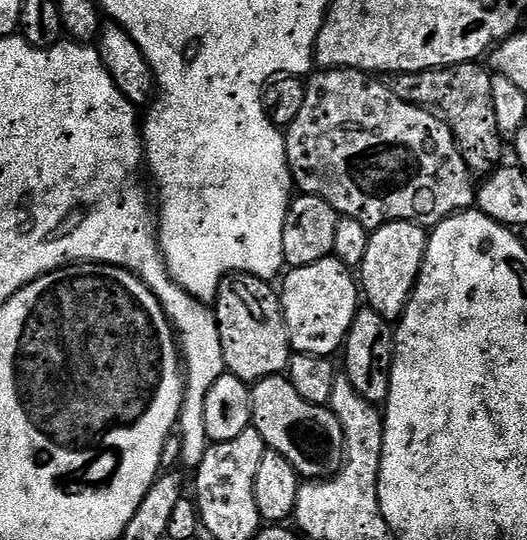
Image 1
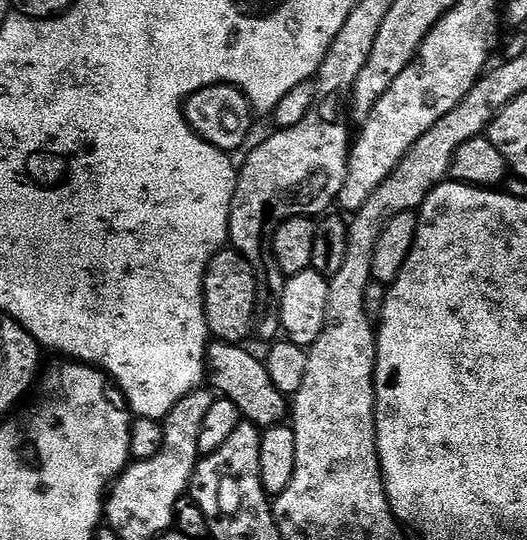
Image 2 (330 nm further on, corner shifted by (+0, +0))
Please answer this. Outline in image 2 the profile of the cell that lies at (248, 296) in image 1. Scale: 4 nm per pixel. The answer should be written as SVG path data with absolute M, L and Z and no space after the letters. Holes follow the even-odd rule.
M222 250L208 263L204 275L204 313L208 319L209 333L216 340L243 345L244 339L253 335L256 322L256 275L241 252Z

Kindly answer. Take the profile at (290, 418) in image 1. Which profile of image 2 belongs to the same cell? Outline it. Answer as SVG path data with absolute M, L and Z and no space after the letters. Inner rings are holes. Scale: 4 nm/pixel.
M225 340L209 343L208 354L204 357L207 383L212 383L211 387L223 399L234 402L247 423L254 424L261 430L285 423L290 416L289 397L284 396L278 386L274 386L263 359L246 349L247 347L239 344L228 344Z

